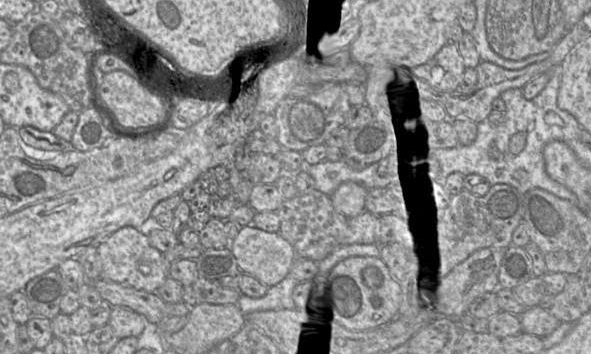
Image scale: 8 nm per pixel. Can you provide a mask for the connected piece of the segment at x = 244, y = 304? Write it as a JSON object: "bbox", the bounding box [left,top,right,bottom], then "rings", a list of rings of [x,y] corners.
{"bbox":[237,275,298,315],"rings":[[[288,275],[276,286],[268,288],[267,293],[262,298],[250,298],[240,295],[237,306],[245,315],[259,311],[293,309],[294,301],[292,299],[292,293],[298,284],[292,276]]]}

